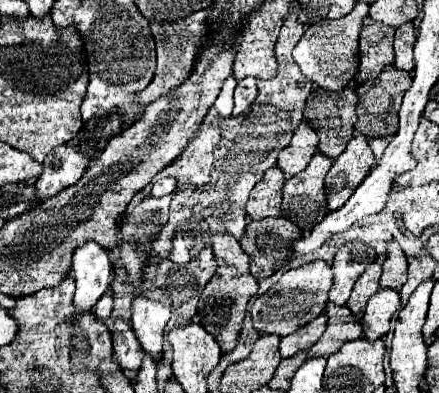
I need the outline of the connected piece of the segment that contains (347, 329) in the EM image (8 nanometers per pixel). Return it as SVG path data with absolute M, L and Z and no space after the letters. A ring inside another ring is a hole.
M327 305L325 313L329 315L327 331L323 337L307 351L309 357L329 357L331 353L337 353L345 341L355 341L363 337L363 327L357 321L353 313L349 313L347 307L339 305Z

